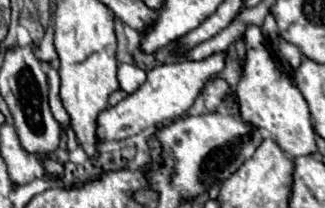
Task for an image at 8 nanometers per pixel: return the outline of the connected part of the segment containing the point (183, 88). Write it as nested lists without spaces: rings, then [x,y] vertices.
[[[218,52],[202,62],[174,62],[156,66],[148,72],[146,82],[132,94],[128,94],[122,102],[116,106],[108,106],[98,114],[96,120],[96,140],[98,142],[110,142],[110,140],[124,140],[134,134],[140,134],[144,130],[158,128],[162,122],[172,122],[174,118],[180,118],[188,112],[188,108],[194,104],[196,96],[200,94],[204,82],[222,72],[224,68],[224,54]]]

